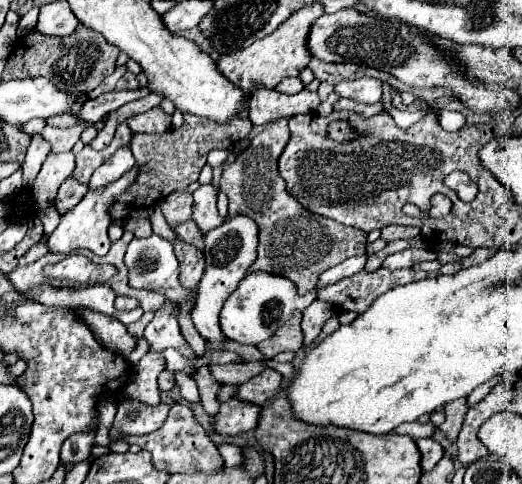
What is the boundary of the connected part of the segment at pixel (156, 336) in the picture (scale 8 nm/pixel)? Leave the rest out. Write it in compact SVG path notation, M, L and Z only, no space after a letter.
M161 308L161 312L155 312L155 318L145 328L145 340L149 342L149 354L163 352L165 348L173 346L183 356L194 358L193 350L181 336L177 318L171 316L169 308Z

